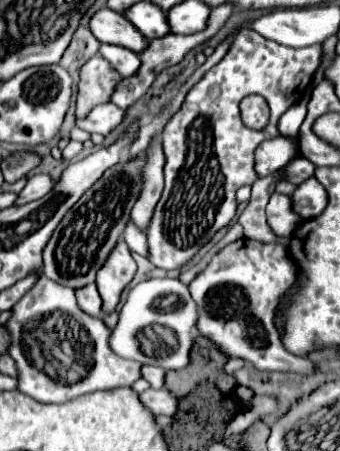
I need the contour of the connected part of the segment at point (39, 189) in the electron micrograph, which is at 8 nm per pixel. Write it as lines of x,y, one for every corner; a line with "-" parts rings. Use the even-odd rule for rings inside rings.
34,174
34,176
30,176
30,178
28,178
26,188
18,194
16,206
42,198
44,194
48,194
48,190
52,190
52,186
54,186
54,184
56,184
56,182
52,180
52,176
50,176
50,174

